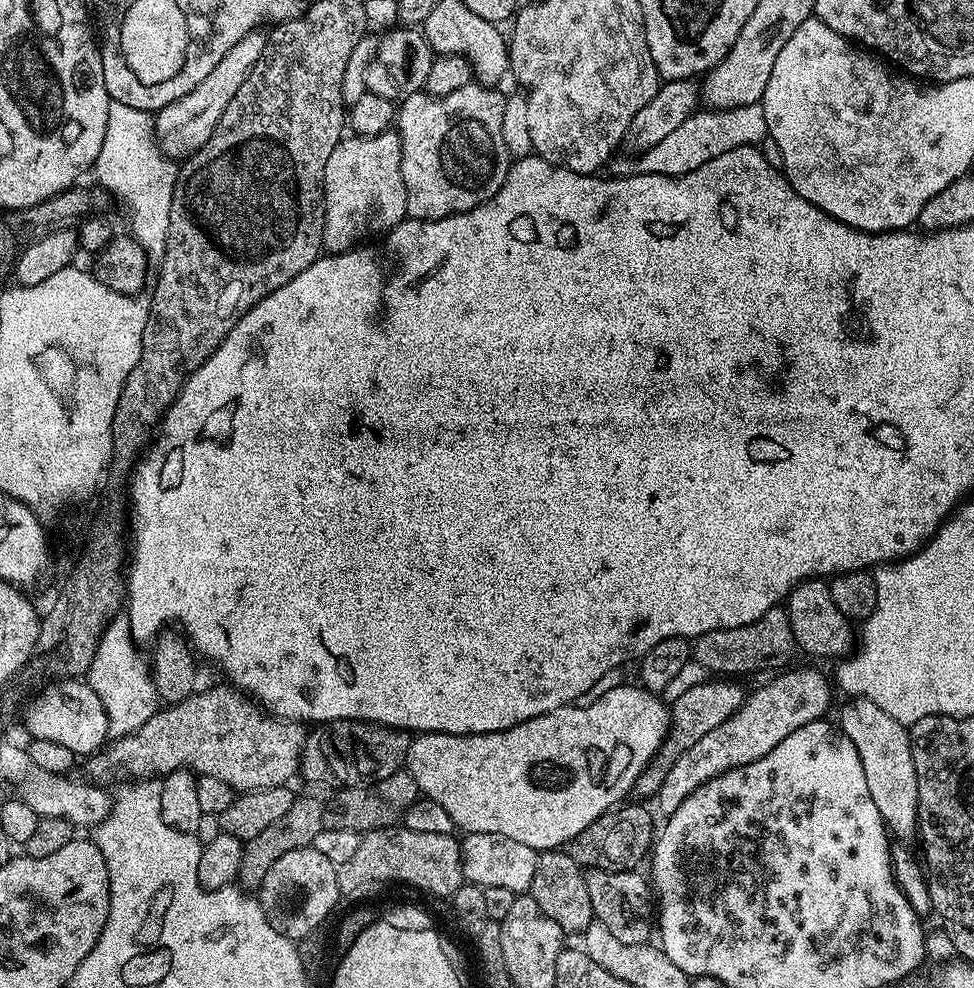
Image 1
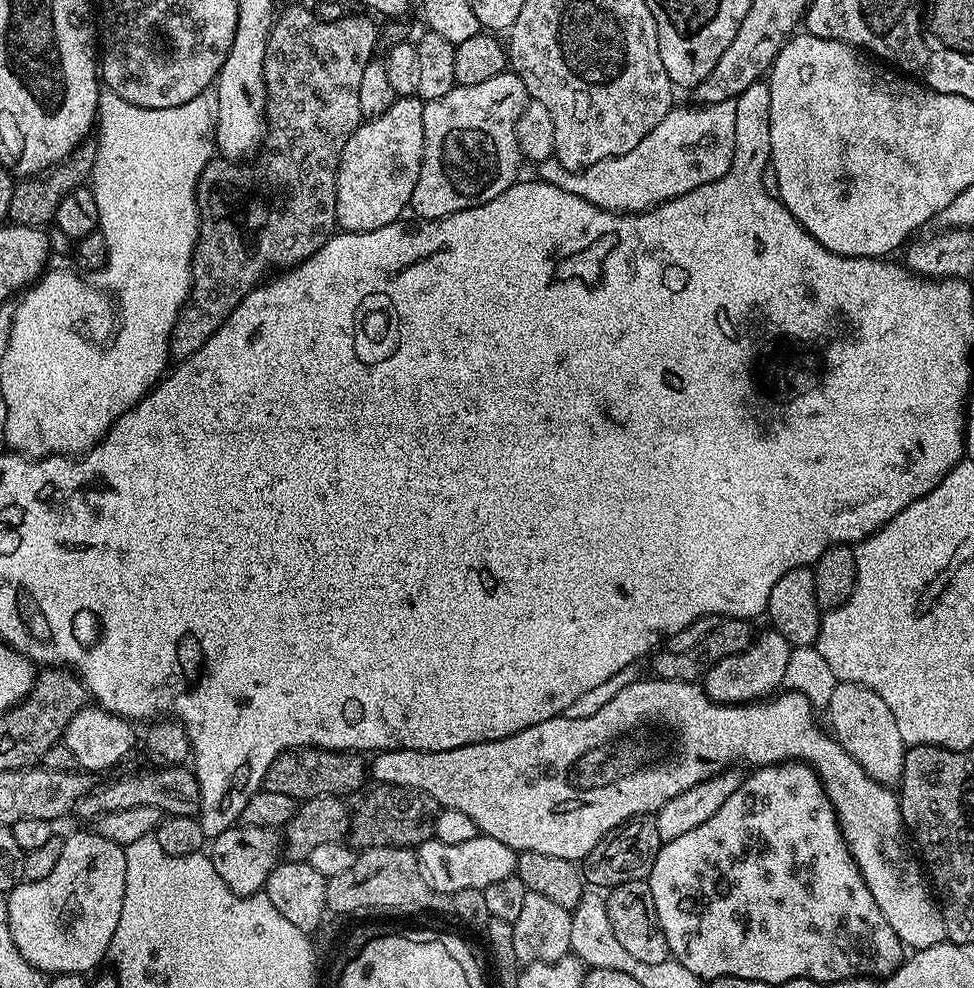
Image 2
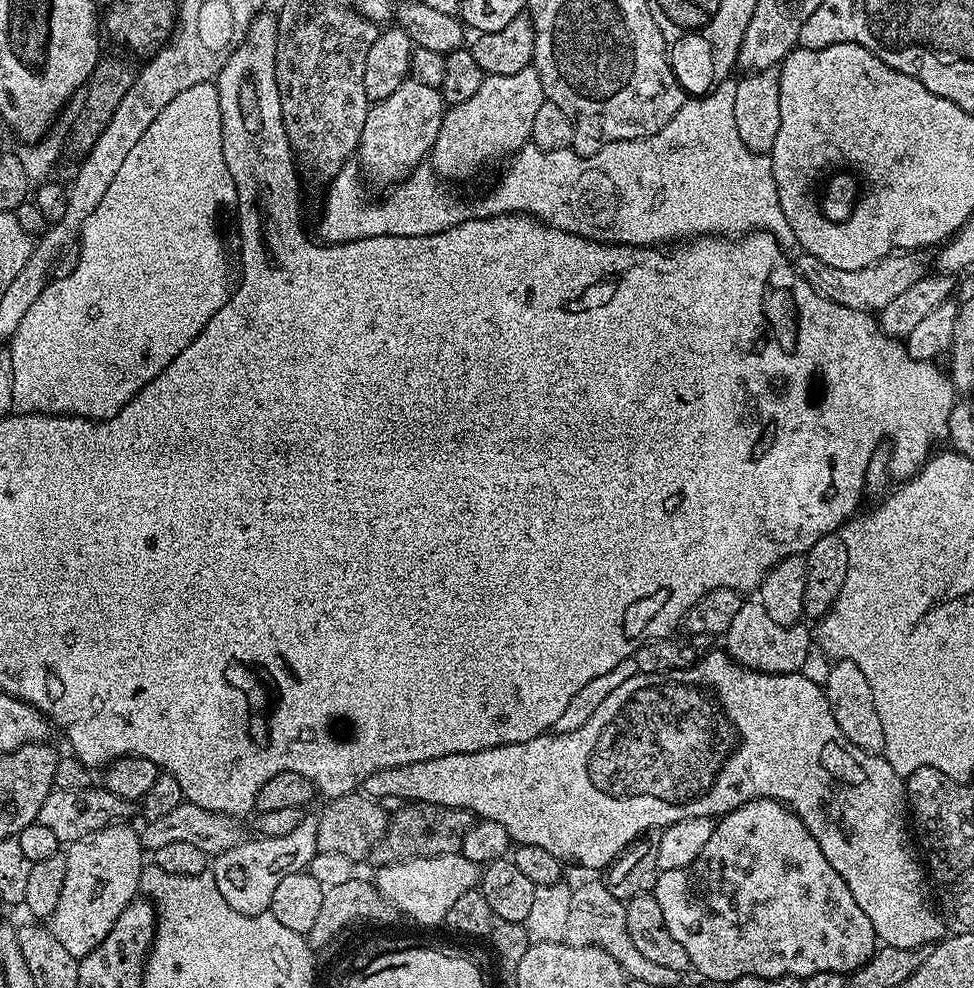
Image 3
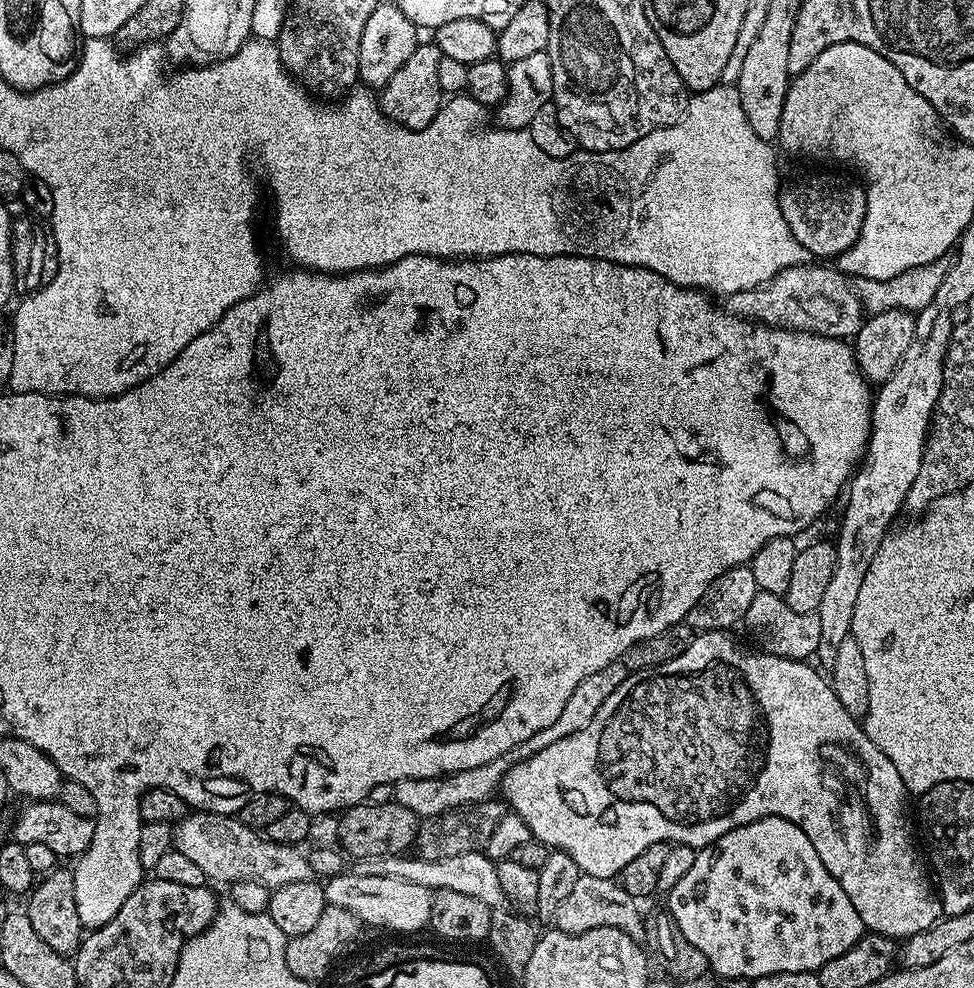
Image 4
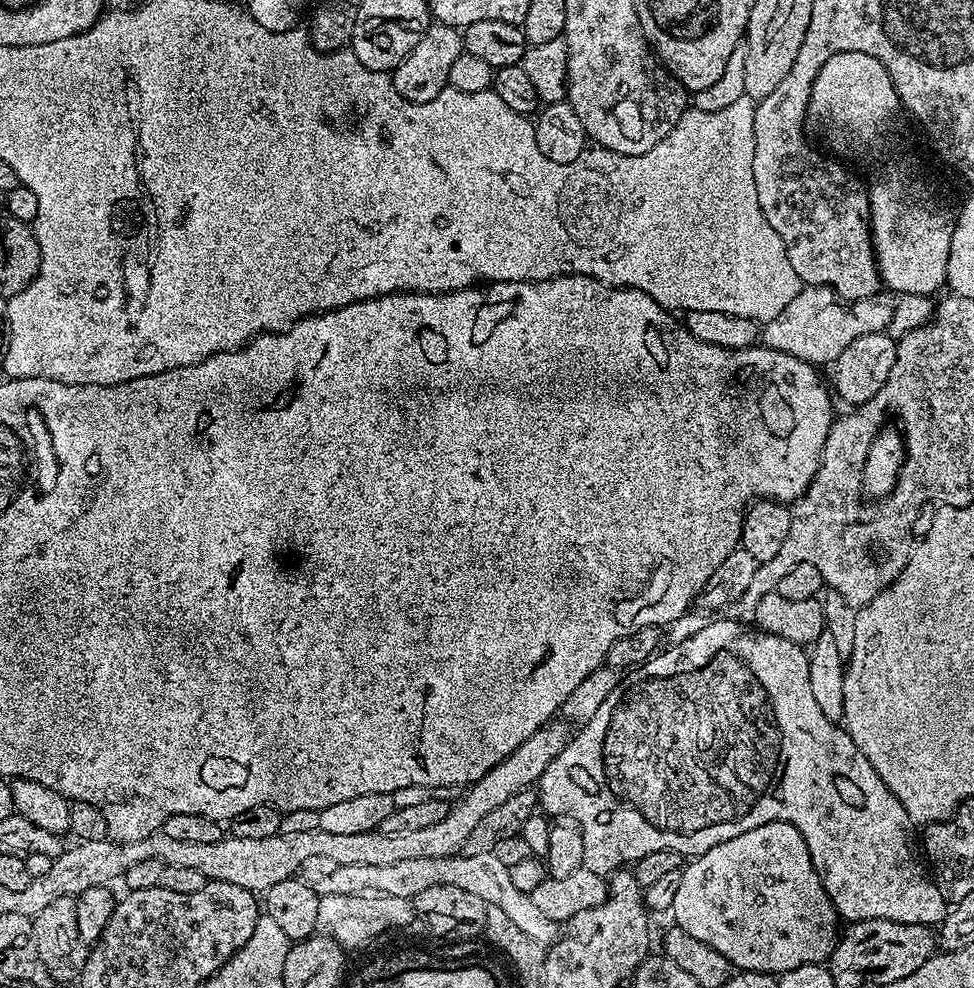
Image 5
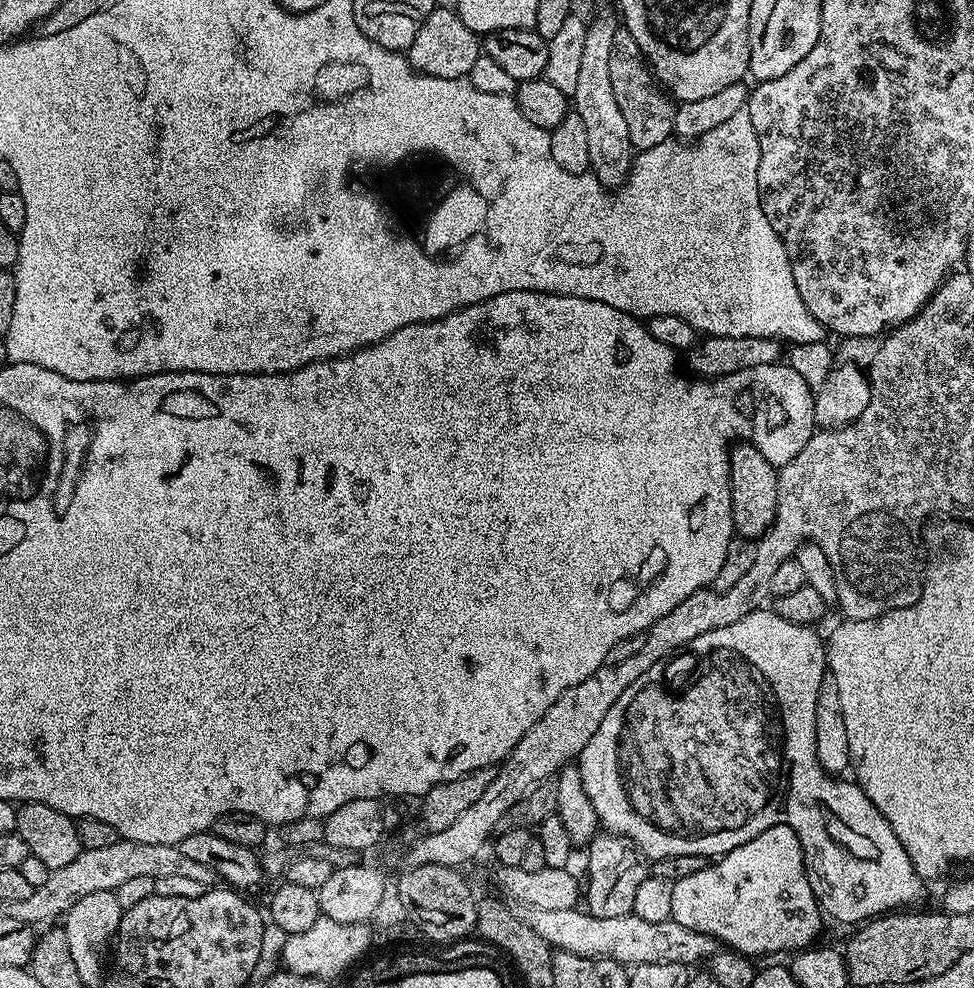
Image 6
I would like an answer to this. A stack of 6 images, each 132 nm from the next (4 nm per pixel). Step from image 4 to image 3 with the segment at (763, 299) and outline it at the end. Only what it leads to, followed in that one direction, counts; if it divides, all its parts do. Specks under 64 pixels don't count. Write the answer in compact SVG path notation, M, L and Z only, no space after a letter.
M901 250L862 270L834 270L834 266L826 266L826 262L818 262L818 258L807 254L795 257L794 263L797 272L806 282L810 282L810 286L821 296L859 312L878 314L886 306L890 306L890 301L898 298L898 294L910 290L910 286L914 286L914 282L918 282L921 276L925 275L924 260L920 256L923 255L912 250Z

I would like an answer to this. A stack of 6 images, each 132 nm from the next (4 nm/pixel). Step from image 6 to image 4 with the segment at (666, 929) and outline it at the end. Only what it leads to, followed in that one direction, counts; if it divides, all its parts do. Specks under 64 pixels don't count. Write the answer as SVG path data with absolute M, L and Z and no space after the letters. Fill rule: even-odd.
M189 811L175 825L172 847L198 862L202 874L209 881L221 880L225 886L239 880L254 880L268 889L290 886L290 882L306 882L313 879L307 855L295 844L279 844L265 838L257 829L246 826L235 815L223 816L217 812ZM484 852L454 854L454 858L441 860L422 860L415 854L399 856L362 856L355 861L354 870L360 876L377 876L378 878L402 878L406 882L418 882L429 890L458 890L458 894L470 894L493 909L505 907L502 886L498 883L497 861L491 860Z

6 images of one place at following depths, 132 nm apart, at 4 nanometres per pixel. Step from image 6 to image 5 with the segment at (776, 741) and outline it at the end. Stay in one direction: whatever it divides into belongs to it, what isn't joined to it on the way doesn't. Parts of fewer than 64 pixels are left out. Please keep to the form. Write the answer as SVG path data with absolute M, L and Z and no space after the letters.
M713 619L705 628L698 630L694 638L686 638L686 642L665 647L645 664L629 671L613 693L602 702L597 713L582 724L579 729L581 732L577 736L575 733L569 739L562 754L558 754L558 758L554 758L550 766L546 766L538 781L539 807L549 817L567 818L580 828L582 841L585 843L583 867L594 870L594 874L605 878L611 877L613 872L625 866L635 864L646 854L654 854L654 850L674 850L684 853L685 857L695 858L718 846L718 842L730 842L730 838L738 838L738 834L746 834L746 830L754 830L758 826L781 820L793 824L802 834L812 855L816 873L824 881L826 894L841 921L886 918L890 922L939 926L947 916L950 904L938 890L935 879L926 871L918 855L918 840L917 837L916 840L912 837L912 819L906 814L902 802L894 798L890 786L882 782L870 758L866 758L866 754L858 750L847 728L828 718L818 706L810 686L808 652L786 638L778 638L769 632L753 631L748 627L747 623L739 620Z

